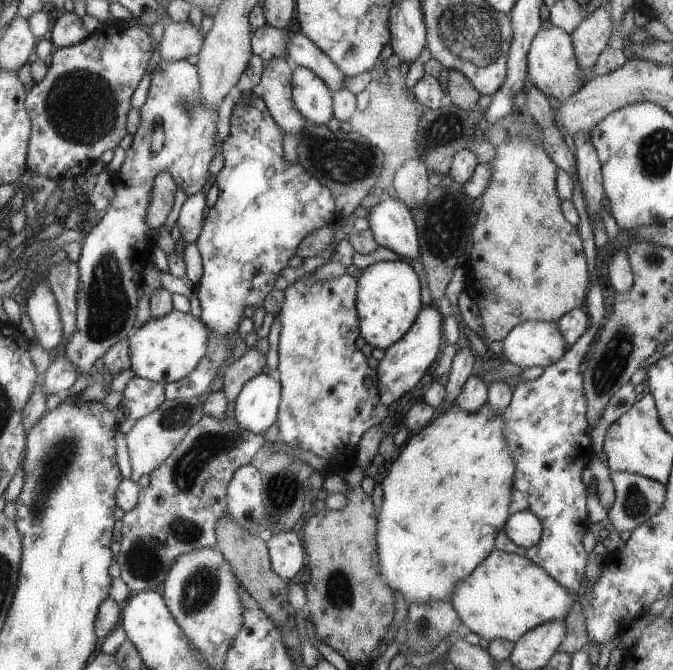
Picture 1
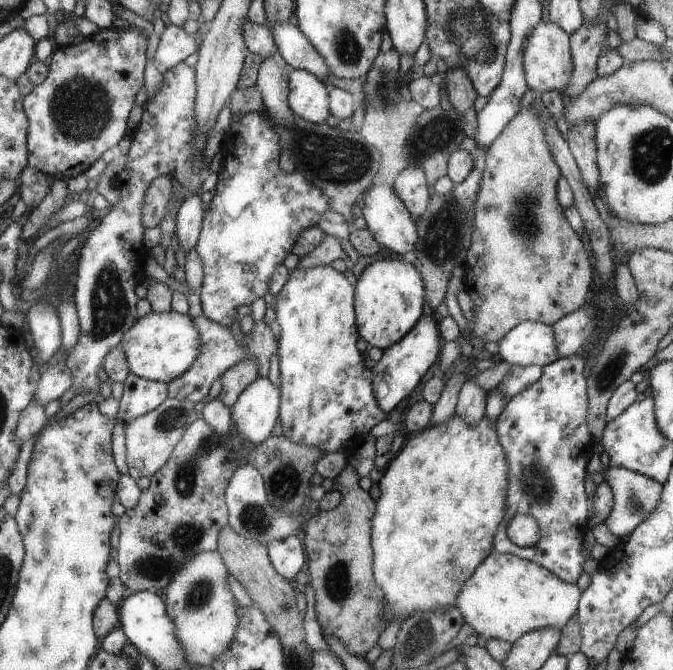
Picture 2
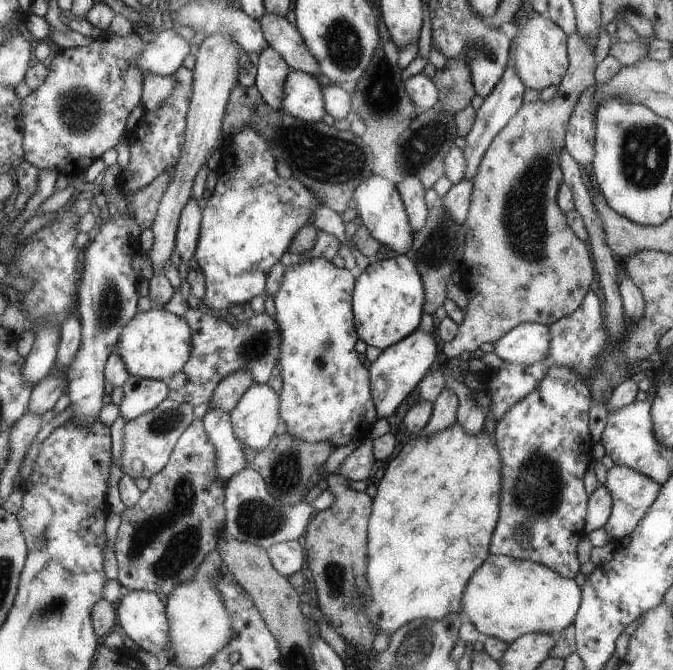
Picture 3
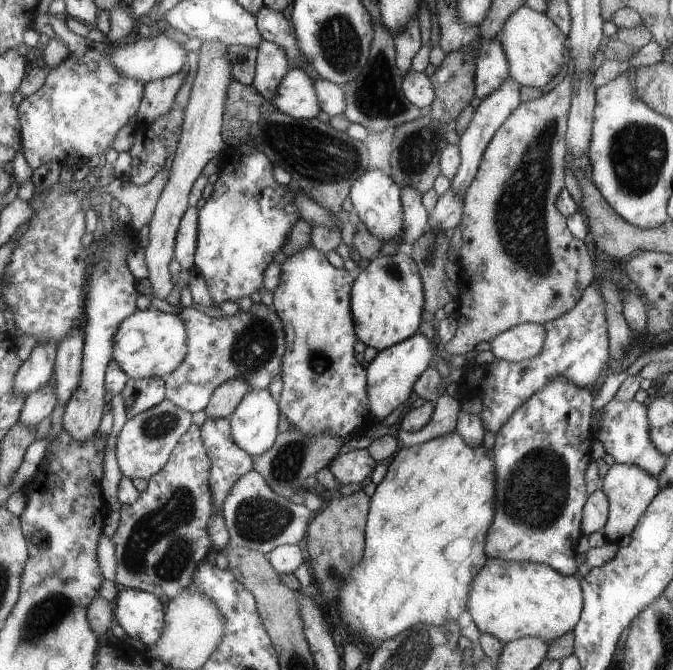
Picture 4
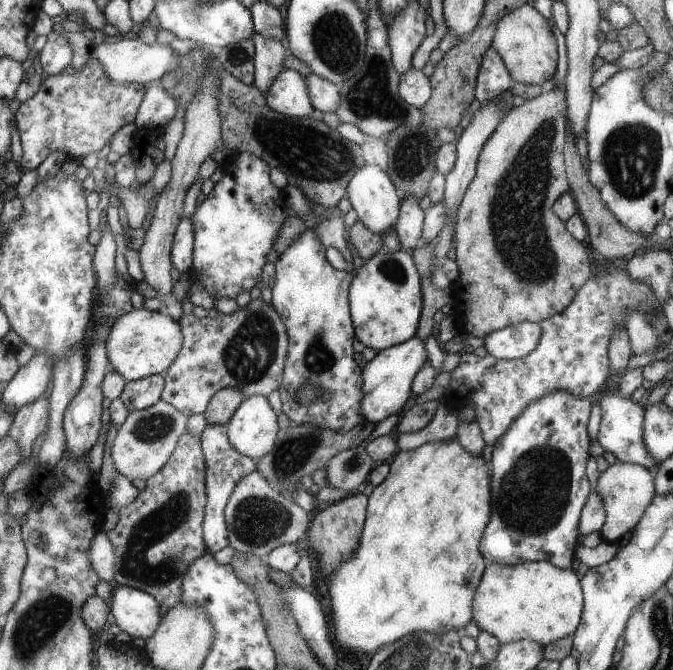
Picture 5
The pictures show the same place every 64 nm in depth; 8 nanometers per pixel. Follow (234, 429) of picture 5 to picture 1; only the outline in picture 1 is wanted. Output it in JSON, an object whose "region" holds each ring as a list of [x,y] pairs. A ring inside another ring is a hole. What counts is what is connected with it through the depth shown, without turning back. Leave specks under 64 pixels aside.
{"region":[[[262,372],[247,379],[230,404],[231,416],[245,430],[263,435],[278,413],[279,383]]]}

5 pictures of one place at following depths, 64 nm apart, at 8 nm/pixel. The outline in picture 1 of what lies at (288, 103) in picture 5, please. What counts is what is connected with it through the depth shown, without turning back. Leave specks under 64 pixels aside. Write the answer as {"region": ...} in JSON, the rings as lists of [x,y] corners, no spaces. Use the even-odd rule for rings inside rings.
{"region":[[[293,66],[290,93],[296,111],[313,125],[325,125],[332,116],[332,90],[312,70]]]}

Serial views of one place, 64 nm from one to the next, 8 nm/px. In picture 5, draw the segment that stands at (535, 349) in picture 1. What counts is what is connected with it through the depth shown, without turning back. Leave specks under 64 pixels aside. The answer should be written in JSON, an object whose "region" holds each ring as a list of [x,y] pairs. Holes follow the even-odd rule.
{"region":[[[531,321],[512,324],[485,335],[484,348],[496,359],[524,357],[536,348],[540,340],[540,326]]]}

